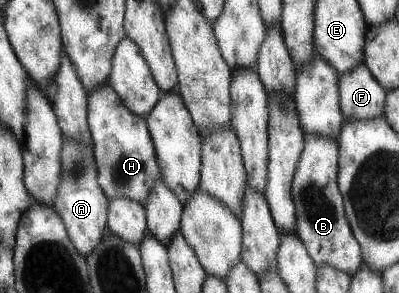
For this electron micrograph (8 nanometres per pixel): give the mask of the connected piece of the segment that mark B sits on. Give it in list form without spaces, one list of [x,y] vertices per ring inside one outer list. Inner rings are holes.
[[[303,132],[303,148],[299,153],[292,179],[290,199],[294,206],[294,231],[316,265],[328,264],[346,275],[352,275],[362,264],[360,246],[346,219],[343,201],[337,188],[337,141],[331,135]]]

